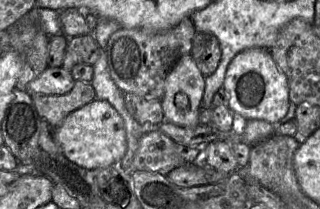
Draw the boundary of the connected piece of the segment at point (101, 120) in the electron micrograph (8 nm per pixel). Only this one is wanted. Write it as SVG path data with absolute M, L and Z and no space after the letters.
M95 99L70 113L56 128L64 156L85 169L106 168L122 160L127 150L125 124L115 108Z

